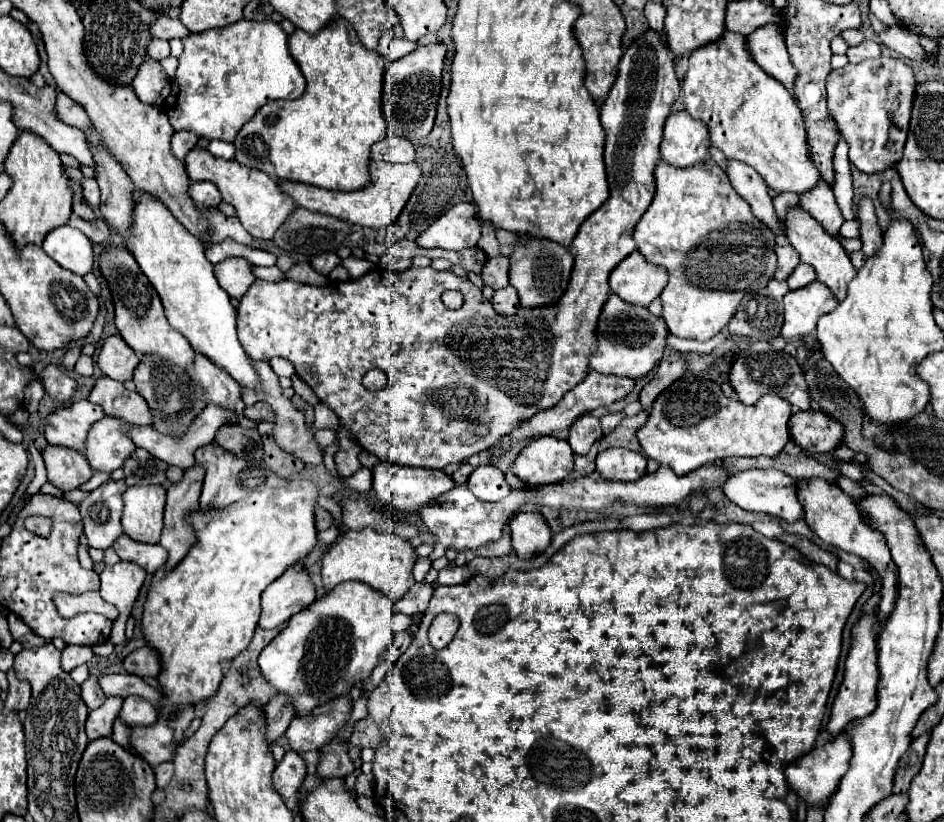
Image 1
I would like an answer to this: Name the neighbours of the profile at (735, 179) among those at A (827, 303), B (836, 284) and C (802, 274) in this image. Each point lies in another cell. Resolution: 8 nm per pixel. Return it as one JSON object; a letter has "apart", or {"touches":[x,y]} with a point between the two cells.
{"A":"apart","B":{"touches":[784,229]},"C":"apart"}

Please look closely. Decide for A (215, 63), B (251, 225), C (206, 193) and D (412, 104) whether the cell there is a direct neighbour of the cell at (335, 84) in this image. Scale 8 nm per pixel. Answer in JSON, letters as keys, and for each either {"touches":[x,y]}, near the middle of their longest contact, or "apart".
{"A":{"touches":[279,99]},"B":{"touches":[257,169]},"C":"apart","D":{"touches":[387,125]}}

